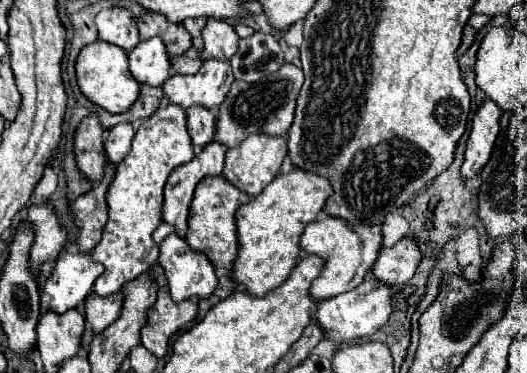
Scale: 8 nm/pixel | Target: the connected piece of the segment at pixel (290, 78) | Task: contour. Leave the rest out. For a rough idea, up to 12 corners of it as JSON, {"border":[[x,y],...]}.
{"border":[[291,63],[257,83],[235,79],[217,121],[187,111],[193,145],[237,147],[283,137],[303,71]]}

